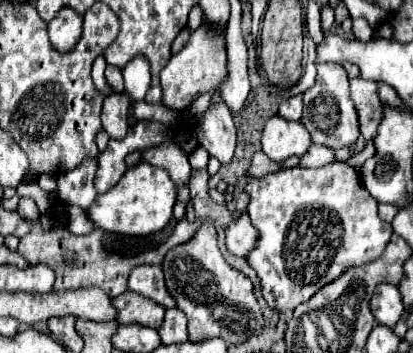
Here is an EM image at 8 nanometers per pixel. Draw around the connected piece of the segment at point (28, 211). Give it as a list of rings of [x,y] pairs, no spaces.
[[[23,197],[23,199],[19,201],[17,213],[19,213],[23,219],[29,219],[29,221],[37,221],[37,219],[39,219],[39,209],[37,209],[35,201],[29,199],[29,197]]]

